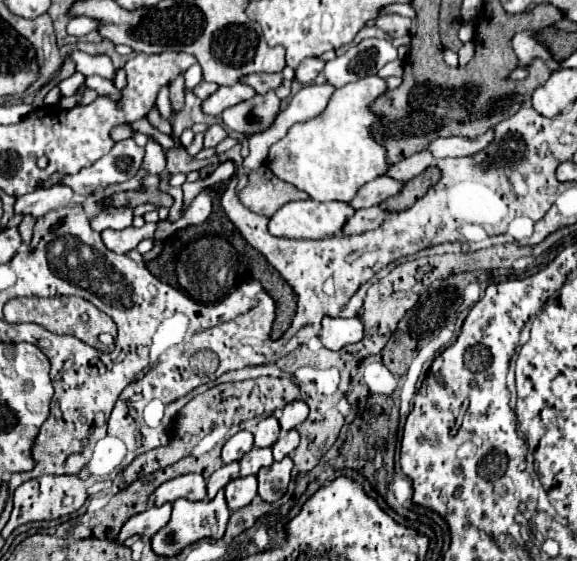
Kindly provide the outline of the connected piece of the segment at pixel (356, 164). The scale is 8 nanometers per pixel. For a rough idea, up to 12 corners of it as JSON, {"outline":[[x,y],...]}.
{"outline":[[386,80],[334,90],[270,146],[270,170],[350,202],[390,168],[372,126]]}

